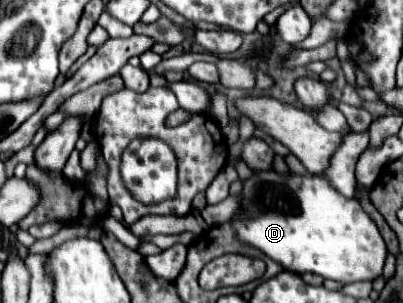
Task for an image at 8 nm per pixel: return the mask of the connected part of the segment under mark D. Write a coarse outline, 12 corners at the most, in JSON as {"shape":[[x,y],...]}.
{"shape":[[252,171],[236,239],[294,273],[374,281],[386,245],[322,173]]}

